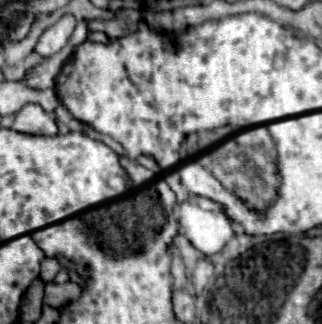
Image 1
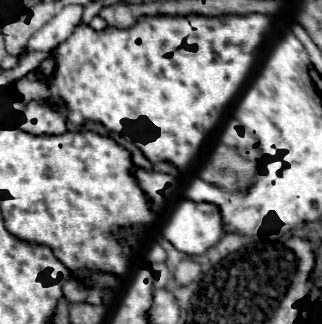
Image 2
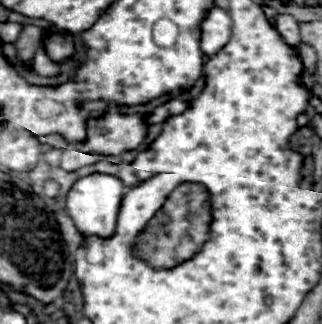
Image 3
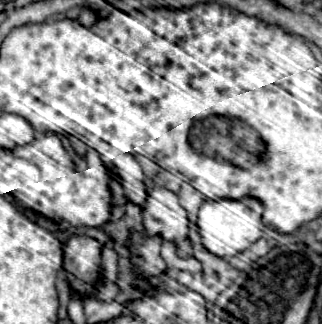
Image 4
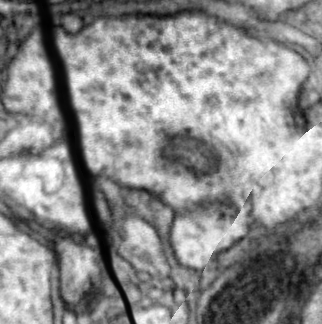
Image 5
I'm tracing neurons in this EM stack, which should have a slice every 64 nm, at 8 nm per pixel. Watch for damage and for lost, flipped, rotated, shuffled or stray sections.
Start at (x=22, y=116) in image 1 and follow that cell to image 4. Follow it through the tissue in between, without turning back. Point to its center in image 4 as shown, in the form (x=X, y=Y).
(x=9, y=131)

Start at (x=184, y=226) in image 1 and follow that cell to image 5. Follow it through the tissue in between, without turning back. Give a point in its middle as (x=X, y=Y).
(x=203, y=236)

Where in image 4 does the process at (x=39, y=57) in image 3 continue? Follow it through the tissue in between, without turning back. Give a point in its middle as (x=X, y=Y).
(x=109, y=258)

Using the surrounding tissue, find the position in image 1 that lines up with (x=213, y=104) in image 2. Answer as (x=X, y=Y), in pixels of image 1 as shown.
(x=194, y=105)

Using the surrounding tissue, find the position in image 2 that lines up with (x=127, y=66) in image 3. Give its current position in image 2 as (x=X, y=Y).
(x=93, y=208)

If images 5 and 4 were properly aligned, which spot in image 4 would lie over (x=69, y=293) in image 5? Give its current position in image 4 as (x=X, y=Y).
(x=75, y=282)

